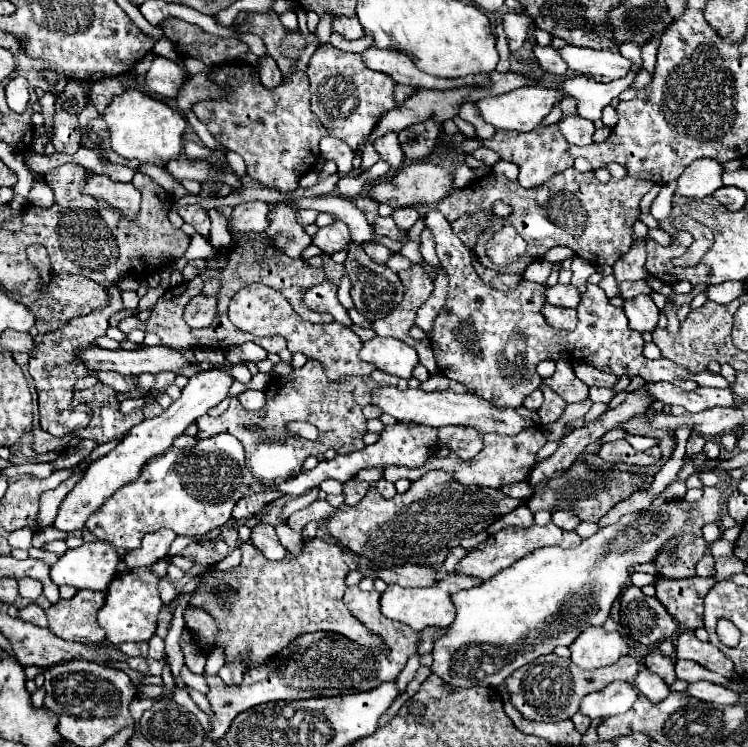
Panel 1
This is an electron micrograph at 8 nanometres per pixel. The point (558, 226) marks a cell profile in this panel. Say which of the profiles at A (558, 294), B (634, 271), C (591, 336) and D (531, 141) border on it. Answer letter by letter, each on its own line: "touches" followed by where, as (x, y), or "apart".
A: apart
B: touches (624, 253)
C: touches (443, 215)
D: touches (521, 185)

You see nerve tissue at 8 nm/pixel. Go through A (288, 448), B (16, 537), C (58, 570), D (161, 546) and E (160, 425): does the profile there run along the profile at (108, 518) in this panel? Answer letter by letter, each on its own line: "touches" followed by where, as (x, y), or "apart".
A: touches (244, 454)
B: apart
C: touches (108, 543)
D: touches (151, 532)
E: touches (125, 485)

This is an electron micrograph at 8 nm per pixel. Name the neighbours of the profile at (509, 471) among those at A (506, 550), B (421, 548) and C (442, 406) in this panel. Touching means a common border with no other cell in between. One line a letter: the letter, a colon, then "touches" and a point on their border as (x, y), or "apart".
A: apart
B: touches (457, 480)
C: touches (509, 434)

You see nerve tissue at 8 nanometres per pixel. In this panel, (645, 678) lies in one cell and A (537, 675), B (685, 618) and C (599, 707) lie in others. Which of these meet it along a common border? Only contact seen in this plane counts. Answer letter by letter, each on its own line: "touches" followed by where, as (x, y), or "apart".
A: touches (636, 675)
B: apart
C: touches (634, 689)

